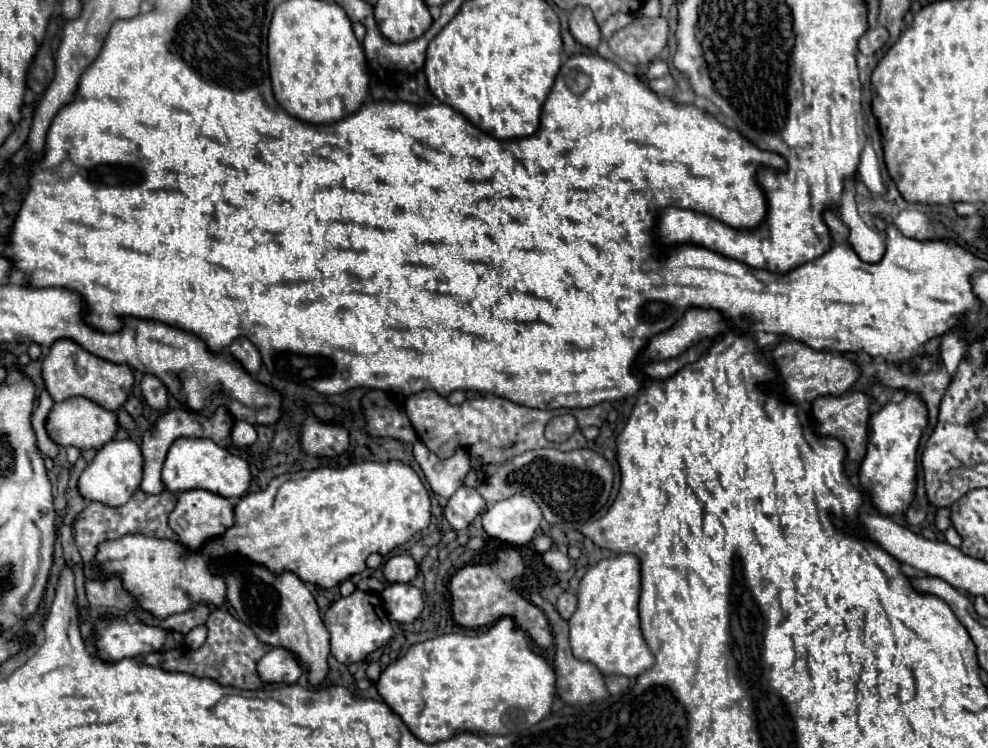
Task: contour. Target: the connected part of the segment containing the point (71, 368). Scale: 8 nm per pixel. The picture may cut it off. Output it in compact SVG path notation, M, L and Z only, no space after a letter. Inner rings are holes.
M59 339L57 343L51 345L49 355L43 359L41 375L45 381L45 389L49 391L49 395L55 403L61 403L69 397L83 395L109 411L117 411L119 407L123 407L123 403L127 401L127 397L133 389L133 371L129 365L109 363L109 361L85 351L81 345L73 343L71 339Z

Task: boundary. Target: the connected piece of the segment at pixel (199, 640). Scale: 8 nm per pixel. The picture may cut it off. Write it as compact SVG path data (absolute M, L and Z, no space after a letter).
M201 625L201 627L195 627L193 631L189 631L189 633L185 635L187 647L195 651L197 647L201 647L201 645L205 643L205 637L207 637L207 627L205 627L205 625Z

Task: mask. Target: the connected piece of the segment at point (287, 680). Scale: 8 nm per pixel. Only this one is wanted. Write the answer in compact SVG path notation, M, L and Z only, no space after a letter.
M271 649L267 655L259 659L257 673L263 683L293 685L303 673L303 669L293 653L285 649Z

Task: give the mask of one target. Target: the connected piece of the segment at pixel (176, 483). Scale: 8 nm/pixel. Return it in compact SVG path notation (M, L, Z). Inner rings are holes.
M177 439L163 465L163 483L173 493L207 489L221 497L243 497L251 483L251 471L243 457L231 455L225 447L219 447L211 439Z

